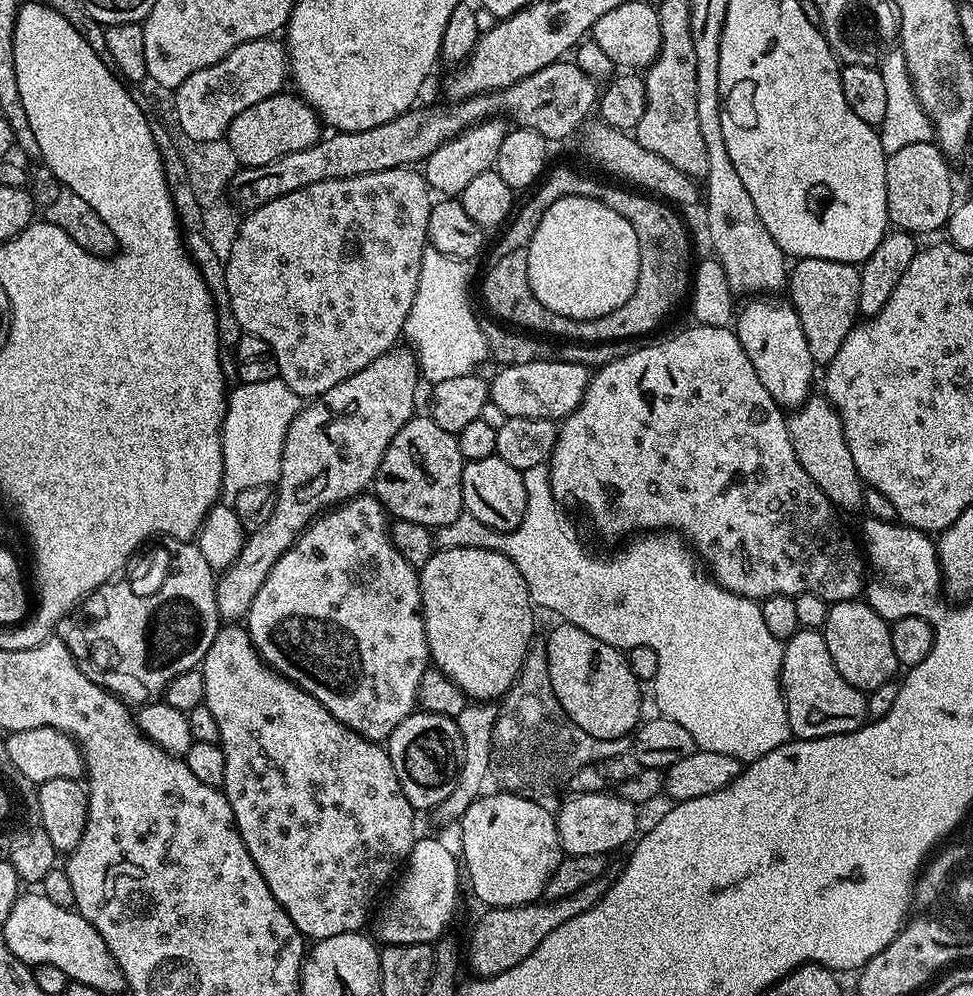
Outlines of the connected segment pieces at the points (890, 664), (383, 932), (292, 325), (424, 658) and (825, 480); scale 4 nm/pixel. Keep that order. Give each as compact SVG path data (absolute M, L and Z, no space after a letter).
M863 599L843 600L831 605L828 617L822 629L826 638L826 650L838 666L838 674L850 682L850 686L867 694L878 686L889 683L898 671L894 642L890 642L892 633L889 621L884 620Z
M421 835L410 850L406 867L399 877L400 885L391 889L392 897L384 904L380 917L376 920L375 935L384 939L385 945L389 944L423 944L426 936L424 932L432 932L436 928L436 912L452 912L456 908L456 899L460 896L460 880L462 884L462 864L457 853L452 852L440 840L432 836Z
M415 167L391 168L378 170L361 176L351 176L341 180L314 182L314 186L306 186L302 190L294 190L294 194L282 194L266 206L258 206L247 213L248 216L239 221L236 237L227 249L226 290L230 290L230 306L232 320L244 327L243 331L250 336L262 338L266 346L274 354L278 362L279 378L284 380L290 390L301 398L315 398L326 394L334 386L346 382L358 370L366 370L374 358L391 352L397 347L404 331L404 323L410 314L410 306L414 306L414 294L418 290L418 278L422 274L422 258L428 242L428 219L434 203L433 193L428 187L423 171Z
M361 494L353 500L345 500L343 504L320 513L304 529L302 535L288 547L288 552L282 554L278 562L274 562L274 570L270 570L266 582L262 582L258 594L254 594L254 602L246 617L246 627L256 653L278 675L286 677L291 684L297 684L306 694L322 702L322 706L326 706L326 710L330 710L330 714L334 714L338 722L342 722L365 740L387 741L394 726L398 726L398 722L402 722L402 718L406 718L417 707L418 682L421 681L424 671L430 667L424 613L420 610L420 573L413 564L406 562L406 558L402 558L402 554L392 545L390 517L375 495Z
M809 395L808 399L787 417L787 421L790 442L794 446L794 454L802 470L806 470L810 478L814 478L828 501L837 509L845 508L848 512L854 511L855 508L863 509L866 485L854 466L850 446L846 446L846 434L842 430L840 415L827 396Z

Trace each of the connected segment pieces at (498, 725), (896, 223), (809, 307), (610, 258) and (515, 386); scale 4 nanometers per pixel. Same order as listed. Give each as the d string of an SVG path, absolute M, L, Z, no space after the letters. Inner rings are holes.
M518 678L512 683L511 690L505 692L499 701L494 722L490 776L500 783L497 785L503 791L544 802L547 796L564 790L582 766L605 762L629 751L628 736L607 740L586 734L586 730L570 719L566 710L562 710L552 688L545 687L544 692L520 692L523 688L523 679Z
M927 140L914 142L914 146L902 146L898 154L890 154L886 162L886 210L888 223L893 229L901 232L936 232L945 227L952 214L954 199L952 200L952 172L948 169L949 157L940 151L940 145Z
M803 257L791 267L789 273L788 298L798 314L810 356L820 366L826 366L833 360L846 334L858 320L861 278L859 269L850 264L853 263L838 258Z
M558 198L558 202L542 214L542 222L538 222L538 230L534 230L534 238L530 238L526 251L530 290L534 290L534 298L538 298L542 306L554 310L554 314L575 320L597 320L610 314L610 310L621 308L636 289L640 269L638 234L634 234L634 226L630 226L622 214L594 198Z
M553 360L526 362L526 366L501 367L499 371L496 377L491 377L488 394L491 407L496 407L504 418L517 416L563 421L582 402L590 379L590 370L586 366Z

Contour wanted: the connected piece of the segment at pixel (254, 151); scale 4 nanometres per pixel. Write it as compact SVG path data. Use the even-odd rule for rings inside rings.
M281 90L270 98L262 98L262 102L254 102L250 110L242 110L242 114L238 114L234 122L230 122L226 139L240 166L266 166L270 162L281 160L286 154L294 154L294 150L306 150L320 139L320 117L300 95L289 92Z

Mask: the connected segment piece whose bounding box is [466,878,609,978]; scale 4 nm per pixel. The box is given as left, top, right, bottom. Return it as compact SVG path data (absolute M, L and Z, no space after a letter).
M601 878L588 882L581 890L566 898L553 901L540 900L530 904L520 904L518 907L487 909L472 930L468 948L466 944L466 962L467 965L468 962L470 964L473 971L471 973L480 978L487 978L513 968L537 948L550 930L592 909L606 894L608 885L609 881Z

